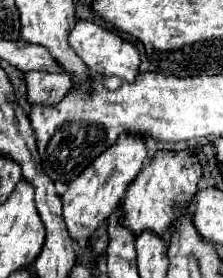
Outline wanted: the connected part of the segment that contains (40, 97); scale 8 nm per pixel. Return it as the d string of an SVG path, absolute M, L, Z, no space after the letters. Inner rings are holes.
M26 72L24 80L30 106L56 106L70 92L70 80L64 74Z

